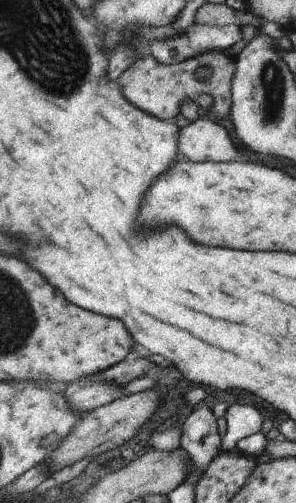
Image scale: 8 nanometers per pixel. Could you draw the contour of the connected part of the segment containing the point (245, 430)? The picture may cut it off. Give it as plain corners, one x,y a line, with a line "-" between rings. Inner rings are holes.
231,404
225,414
225,425
227,431
221,439
223,453
233,453
233,455
243,455
244,453
237,448
238,442
247,437
258,433
263,427
263,417
261,413
250,405

